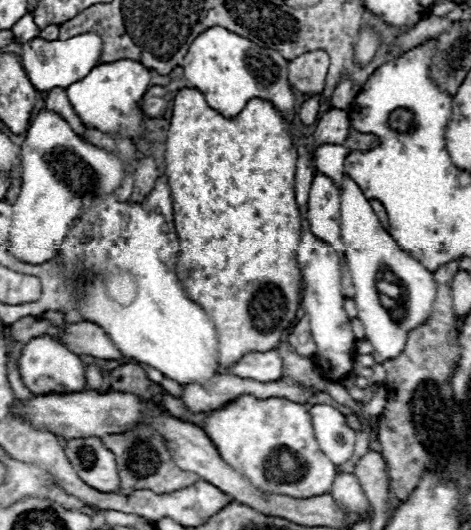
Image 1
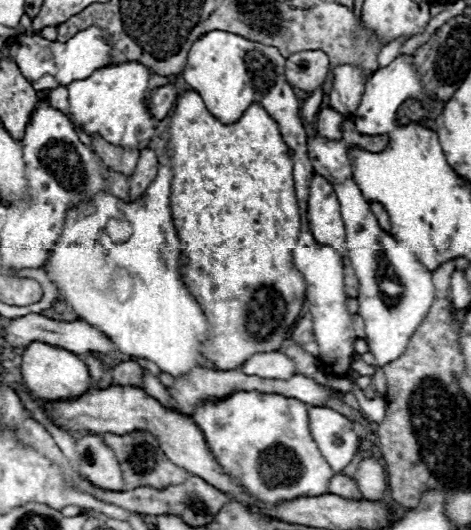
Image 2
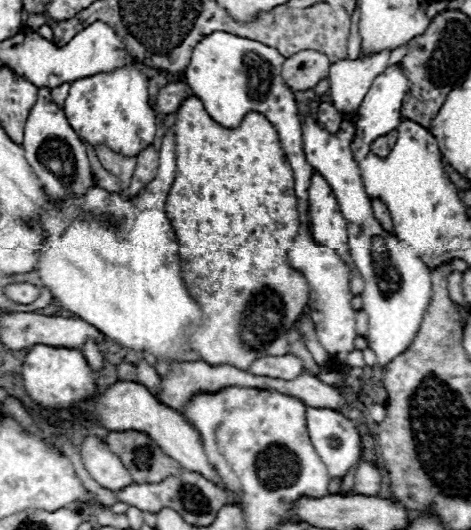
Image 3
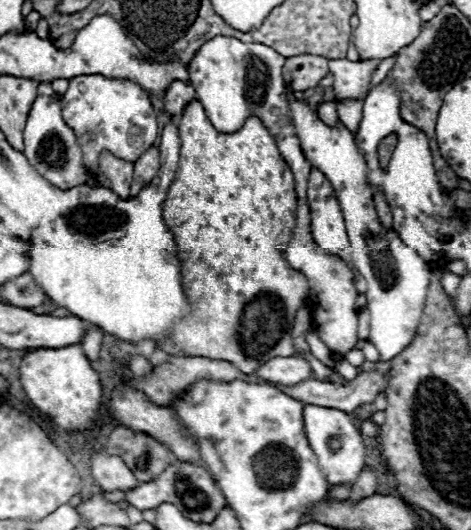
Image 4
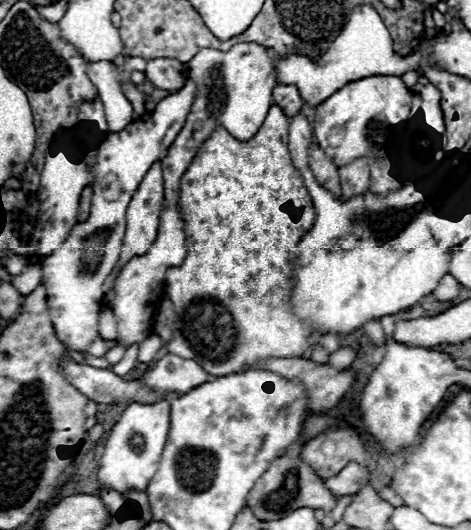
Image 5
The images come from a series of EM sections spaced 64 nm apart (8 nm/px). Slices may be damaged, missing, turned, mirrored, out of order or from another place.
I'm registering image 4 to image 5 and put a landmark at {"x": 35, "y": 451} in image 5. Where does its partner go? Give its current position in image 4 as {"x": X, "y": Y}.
{"x": 435, "y": 451}

